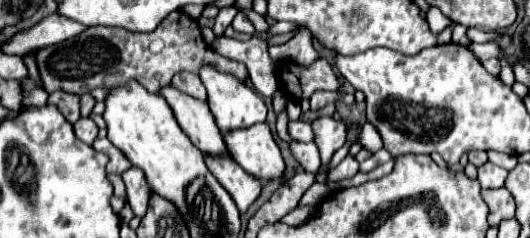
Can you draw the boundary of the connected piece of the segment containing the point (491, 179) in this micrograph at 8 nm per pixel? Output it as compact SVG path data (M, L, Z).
M486 163L482 167L478 167L478 181L484 189L498 189L504 187L508 177L508 171L502 167L496 167L492 163Z

